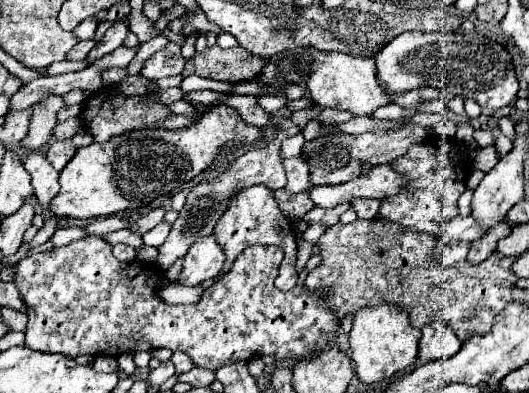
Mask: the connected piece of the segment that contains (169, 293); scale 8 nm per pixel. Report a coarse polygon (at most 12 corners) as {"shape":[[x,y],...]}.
{"shape":[[168,283],[161,298],[172,304],[199,301],[204,288]]}

